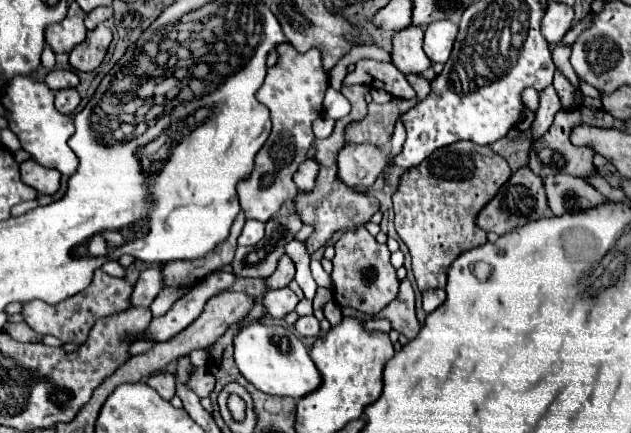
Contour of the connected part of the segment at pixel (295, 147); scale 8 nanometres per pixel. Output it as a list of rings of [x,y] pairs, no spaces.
[[[290,43],[276,45],[278,61],[268,69],[262,87],[256,93],[256,99],[270,109],[272,117],[272,133],[264,147],[256,155],[254,169],[250,177],[238,183],[238,197],[242,211],[248,219],[258,219],[266,223],[272,215],[286,203],[296,199],[296,183],[294,173],[298,165],[306,161],[308,151],[314,143],[312,123],[322,115],[322,99],[326,89],[330,87],[330,75],[322,65],[320,49],[308,49],[306,53],[296,51]]]

